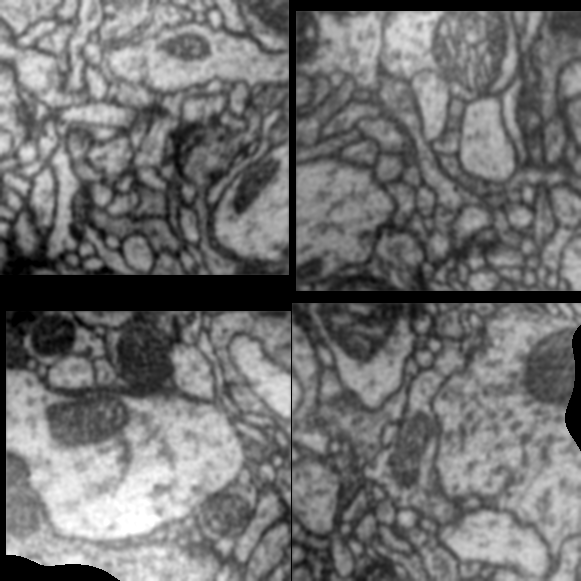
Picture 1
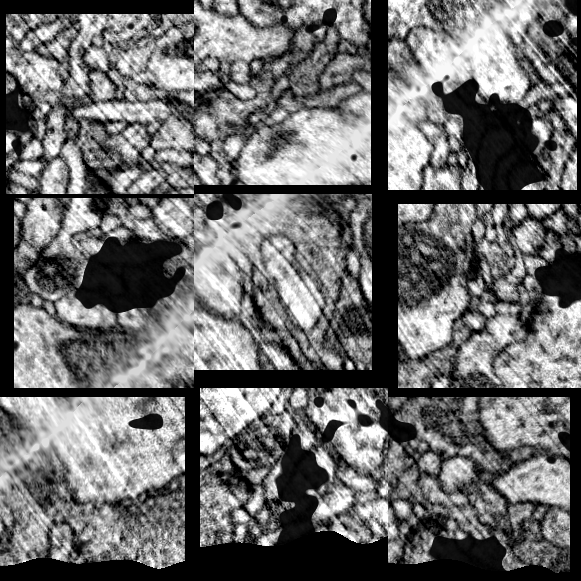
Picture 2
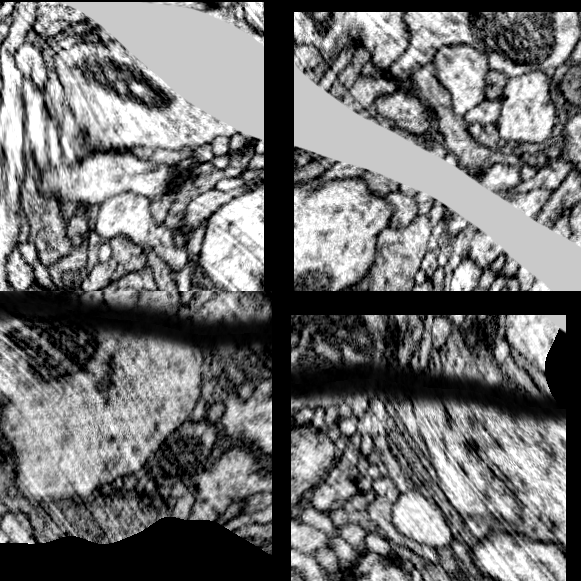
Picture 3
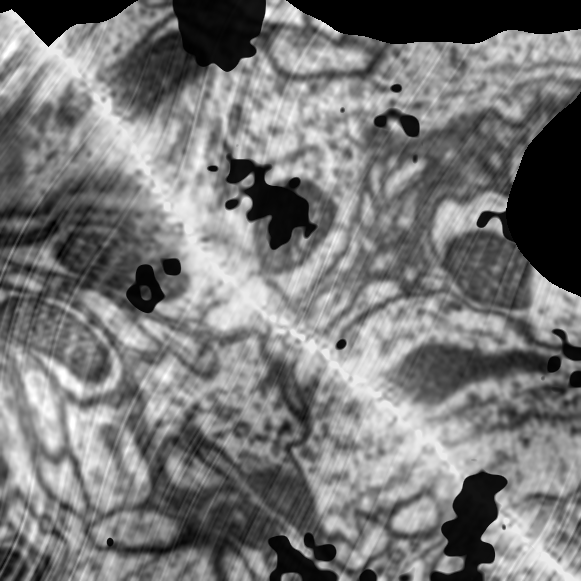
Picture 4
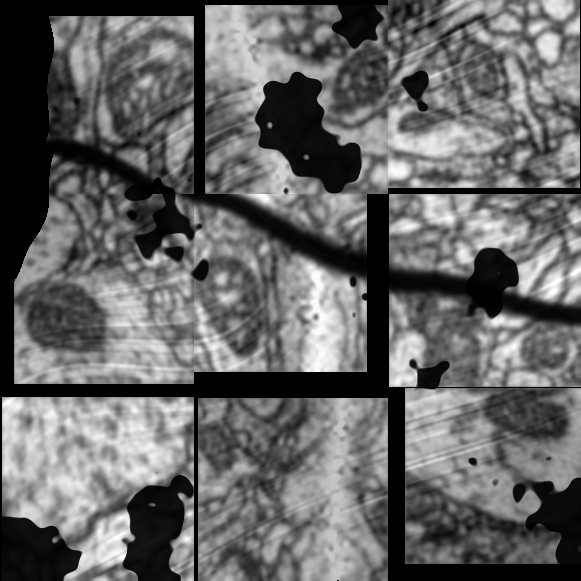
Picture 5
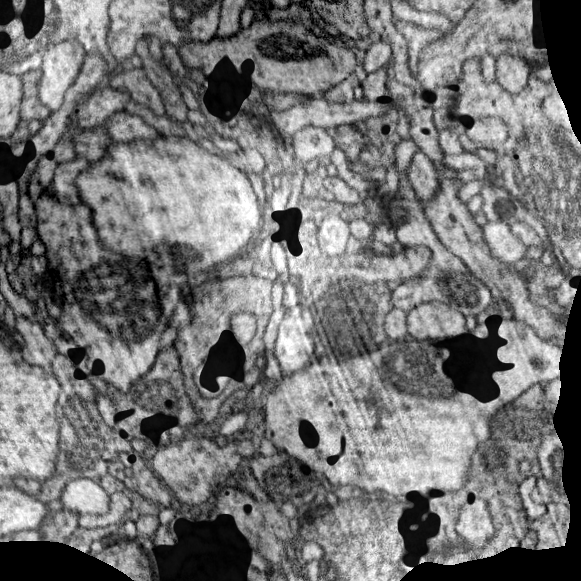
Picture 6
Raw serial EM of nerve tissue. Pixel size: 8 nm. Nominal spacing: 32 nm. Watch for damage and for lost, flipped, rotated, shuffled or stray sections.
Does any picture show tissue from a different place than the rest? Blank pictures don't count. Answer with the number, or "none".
4

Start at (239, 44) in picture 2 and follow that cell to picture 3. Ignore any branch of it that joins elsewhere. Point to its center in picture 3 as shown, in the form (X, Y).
(136, 99)

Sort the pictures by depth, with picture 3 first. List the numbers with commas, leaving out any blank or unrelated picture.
3, 6, 2, 1, 5

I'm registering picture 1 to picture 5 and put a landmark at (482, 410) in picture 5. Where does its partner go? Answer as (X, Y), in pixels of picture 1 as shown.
(133, 416)

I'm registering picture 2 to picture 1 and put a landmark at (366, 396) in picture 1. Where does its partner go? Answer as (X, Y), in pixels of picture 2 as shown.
(408, 348)

